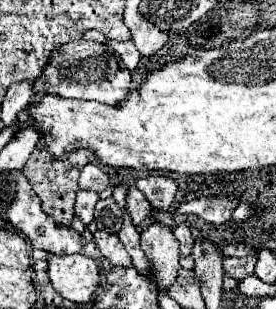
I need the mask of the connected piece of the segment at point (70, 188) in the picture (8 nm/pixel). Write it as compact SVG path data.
M42 135L39 137L38 144L34 148L30 156L30 160L26 162L26 166L22 168L24 176L30 180L34 192L40 196L42 200L42 210L46 214L50 214L54 218L54 222L58 226L70 226L72 216L74 216L74 196L78 192L78 178L80 178L80 170L86 166L86 162L94 160L94 152L90 148L82 148L76 152L70 152L66 156L66 160L60 158L52 158L52 154L46 148L46 140Z

